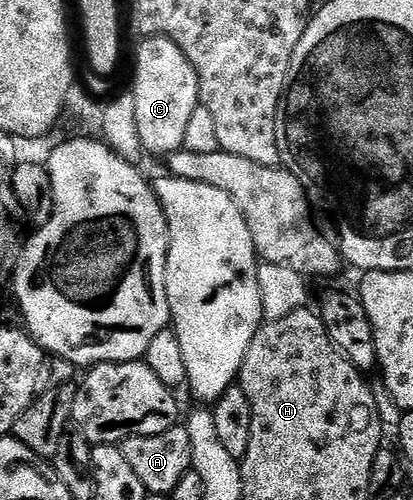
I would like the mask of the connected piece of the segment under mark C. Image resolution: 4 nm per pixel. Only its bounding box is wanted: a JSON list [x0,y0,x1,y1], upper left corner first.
[131,36,201,158]

